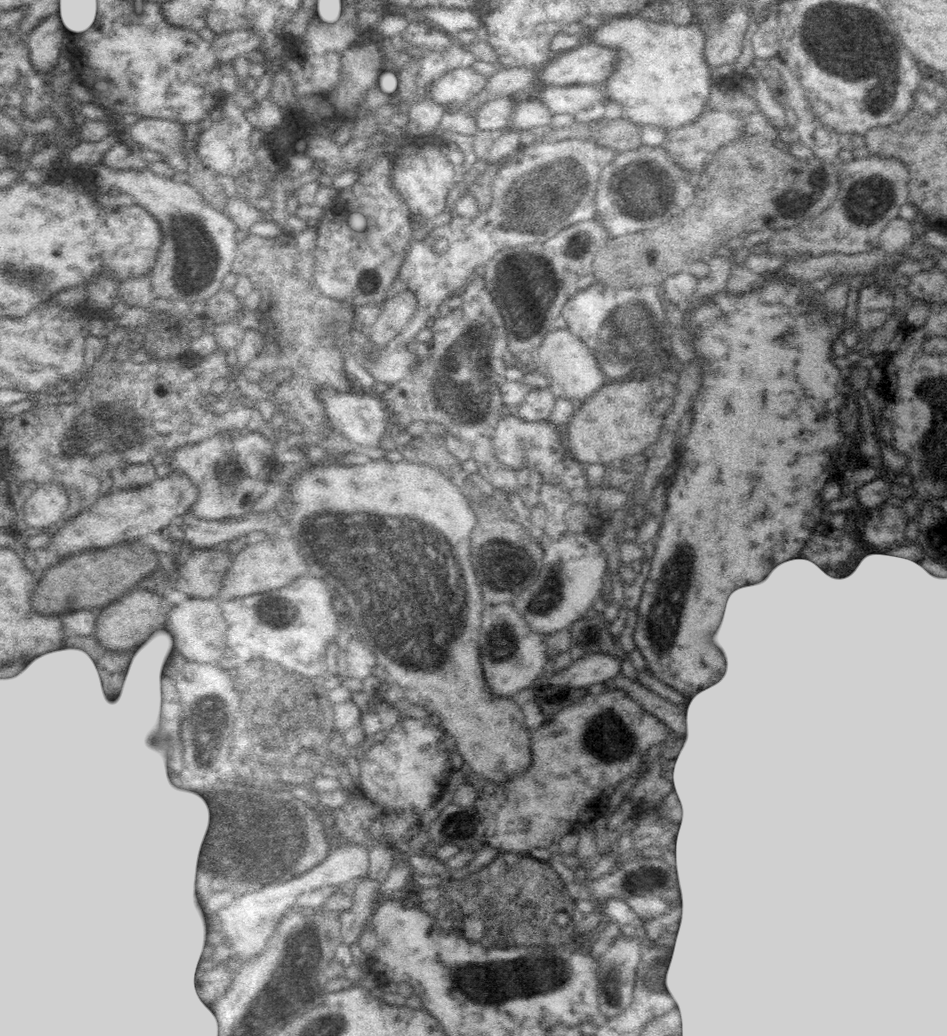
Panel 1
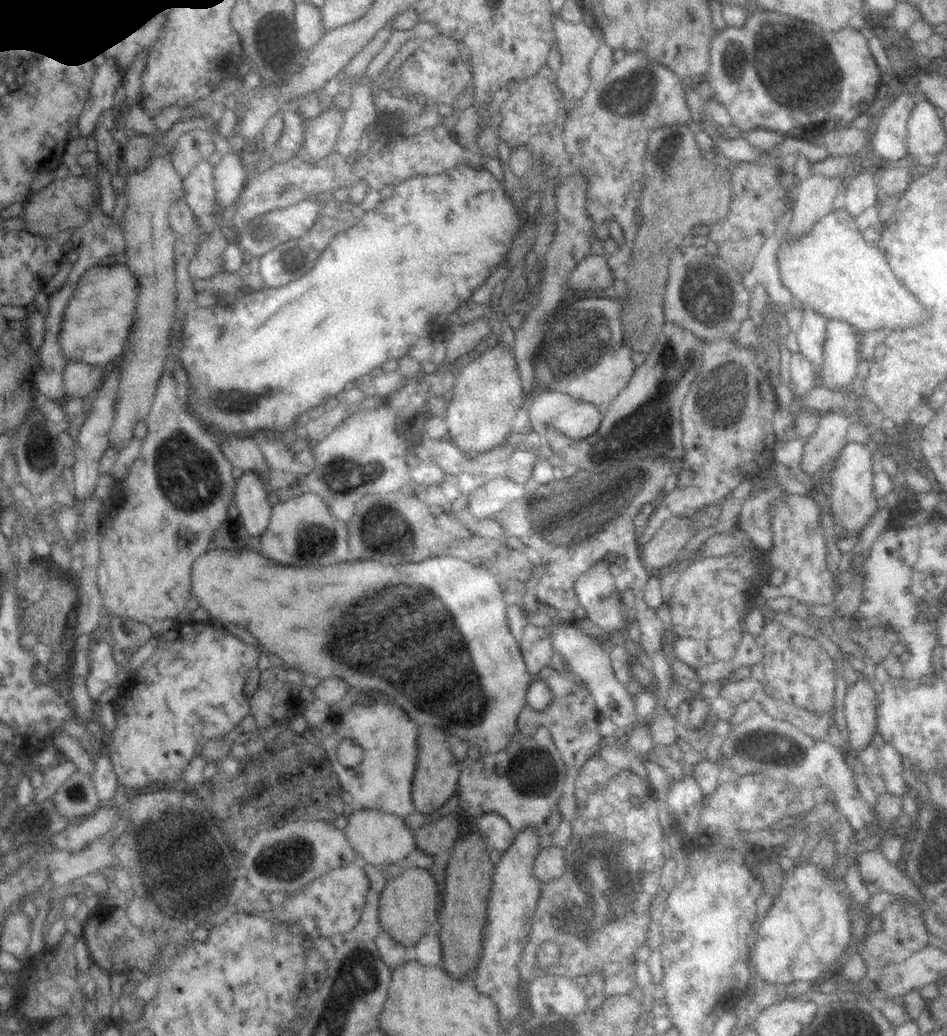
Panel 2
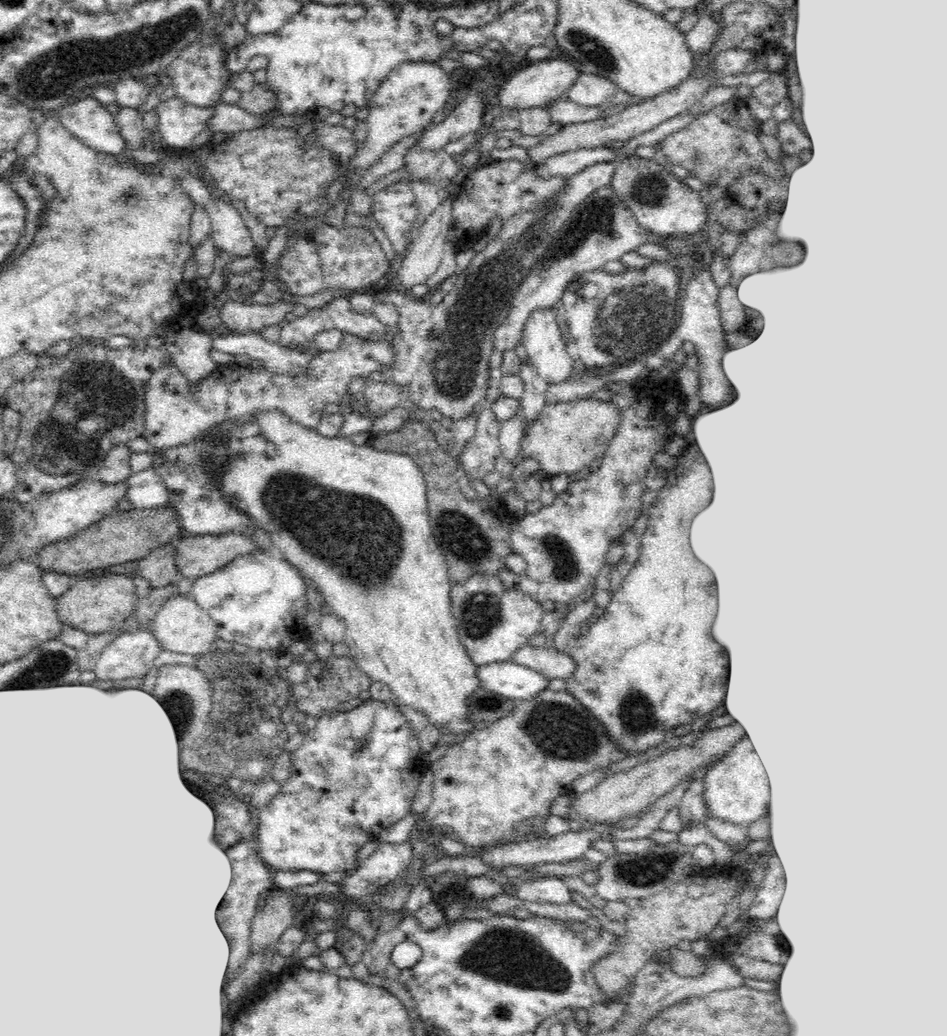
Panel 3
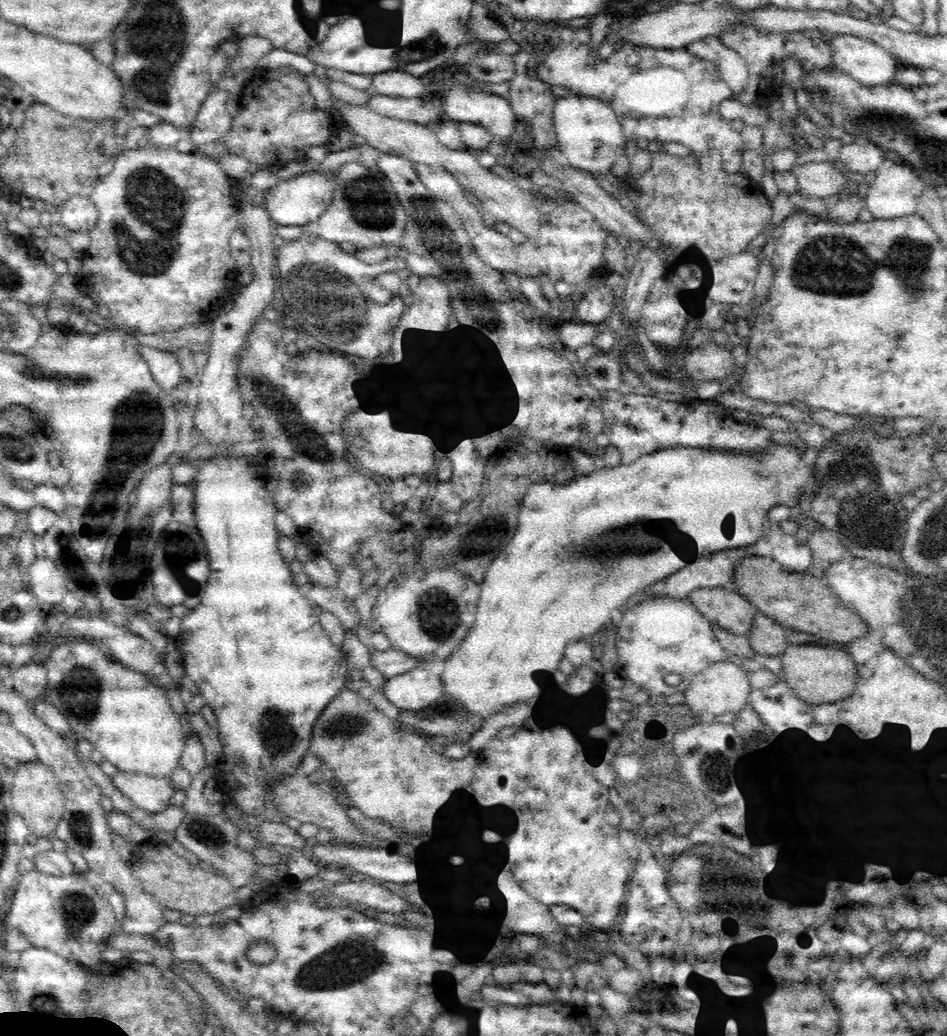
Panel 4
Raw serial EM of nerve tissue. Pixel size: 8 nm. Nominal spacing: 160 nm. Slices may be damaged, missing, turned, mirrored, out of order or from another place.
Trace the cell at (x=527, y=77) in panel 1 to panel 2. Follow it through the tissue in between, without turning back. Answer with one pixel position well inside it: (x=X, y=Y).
(x=825, y=445)

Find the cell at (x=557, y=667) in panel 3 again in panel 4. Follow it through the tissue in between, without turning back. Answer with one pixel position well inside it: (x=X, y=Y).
(x=391, y=662)

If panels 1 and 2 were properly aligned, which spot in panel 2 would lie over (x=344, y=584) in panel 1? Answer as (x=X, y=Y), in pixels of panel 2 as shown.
(x=397, y=686)

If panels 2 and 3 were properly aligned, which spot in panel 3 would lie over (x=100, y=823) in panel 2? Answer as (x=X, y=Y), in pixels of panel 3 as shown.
(x=243, y=888)

